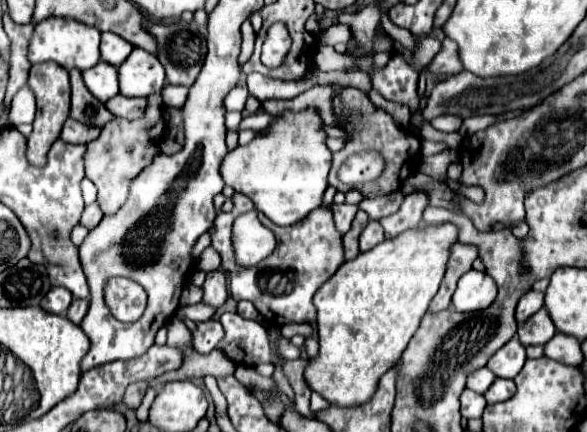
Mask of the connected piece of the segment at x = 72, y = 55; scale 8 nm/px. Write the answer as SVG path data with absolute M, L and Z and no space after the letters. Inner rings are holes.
M46 18L46 20L38 22L34 28L28 58L32 64L52 60L66 70L72 70L72 68L86 70L100 62L98 44L100 44L100 32L96 28L76 22L76 20L70 20L70 18Z

